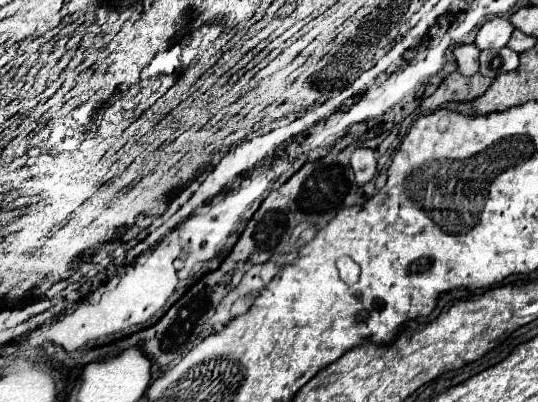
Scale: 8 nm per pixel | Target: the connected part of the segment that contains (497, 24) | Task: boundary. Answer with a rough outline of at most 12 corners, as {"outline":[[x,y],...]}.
{"outline":[[494,17],[482,25],[474,43],[480,49],[500,49],[514,27]]}

